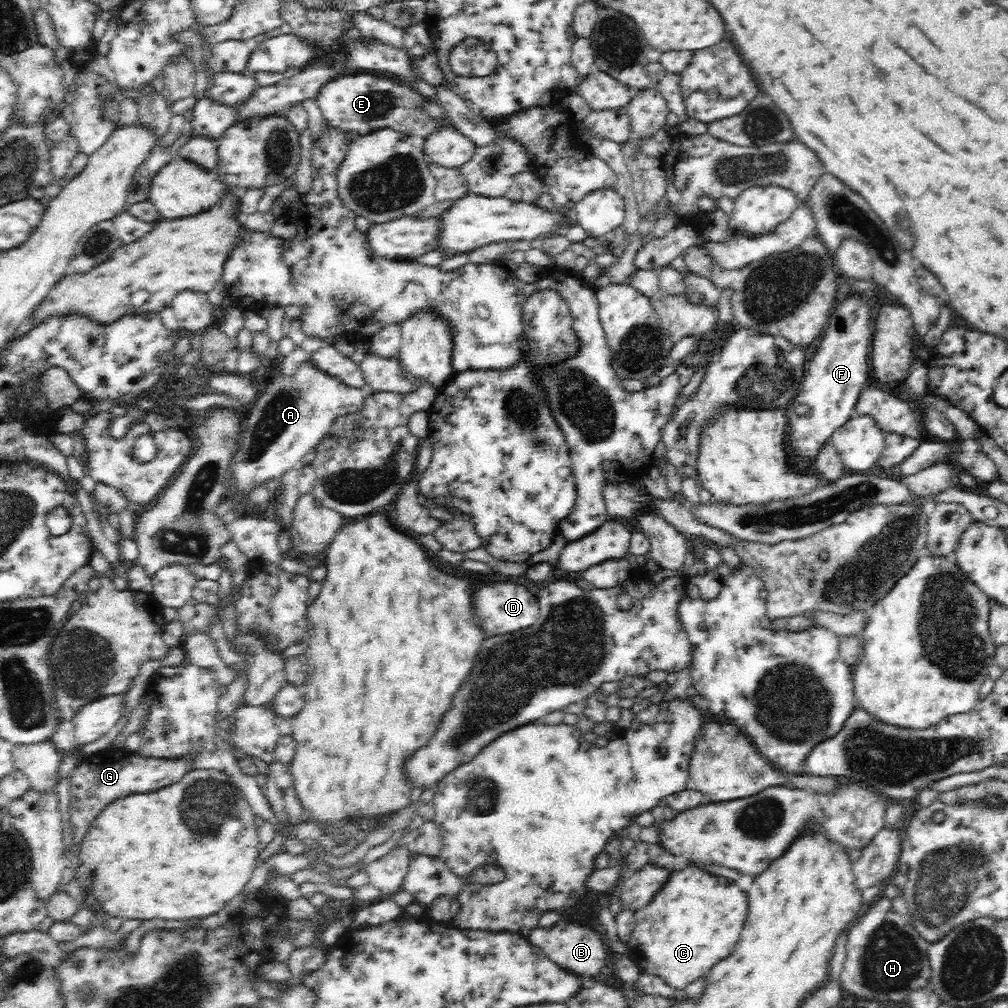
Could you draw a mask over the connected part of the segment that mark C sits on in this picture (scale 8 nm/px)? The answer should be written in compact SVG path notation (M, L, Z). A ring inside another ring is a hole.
M681 863L652 900L635 911L636 926L627 942L627 953L641 973L660 977L668 986L683 990L698 978L704 978L714 964L734 952L746 922L747 910L745 884L715 875L710 868L695 863Z

